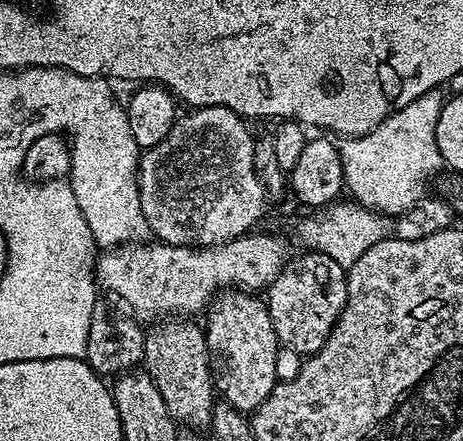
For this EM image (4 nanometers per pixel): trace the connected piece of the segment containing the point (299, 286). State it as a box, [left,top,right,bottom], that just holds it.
[264,251,347,355]

